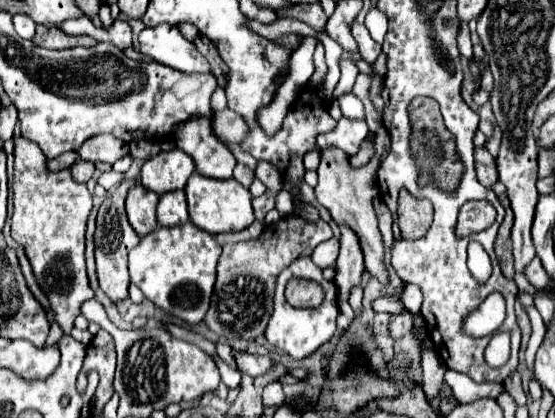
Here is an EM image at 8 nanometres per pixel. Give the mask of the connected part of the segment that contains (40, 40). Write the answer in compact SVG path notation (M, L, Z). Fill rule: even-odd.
M38 25L36 29L36 37L32 39L34 45L38 47L46 47L46 49L72 49L72 47L94 47L98 41L92 37L68 37L64 35L60 29L54 27L46 27L46 25Z

